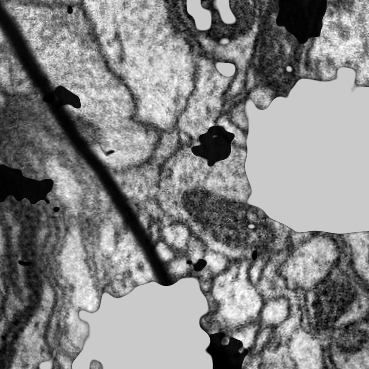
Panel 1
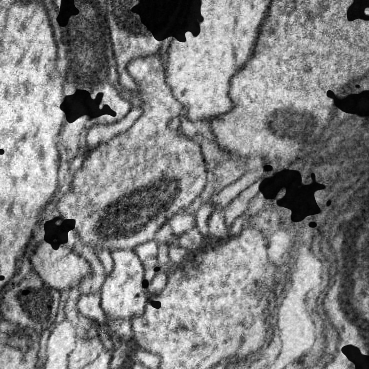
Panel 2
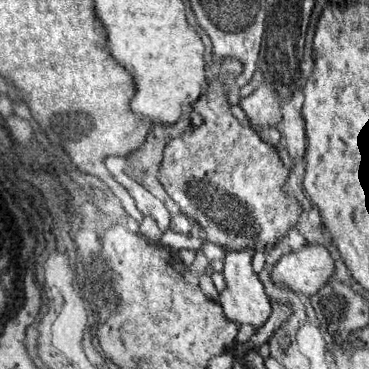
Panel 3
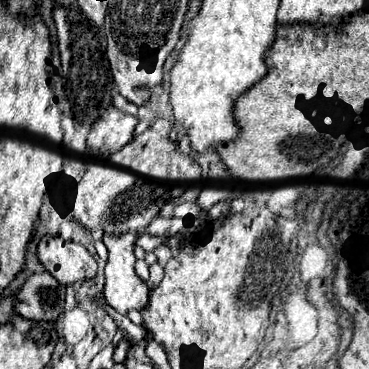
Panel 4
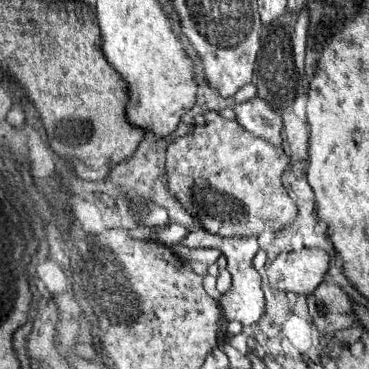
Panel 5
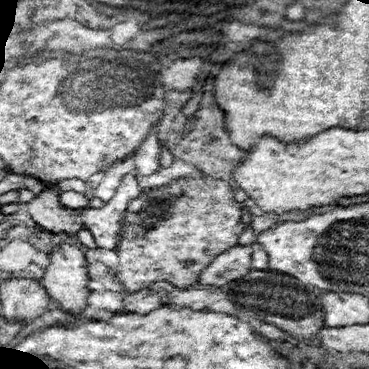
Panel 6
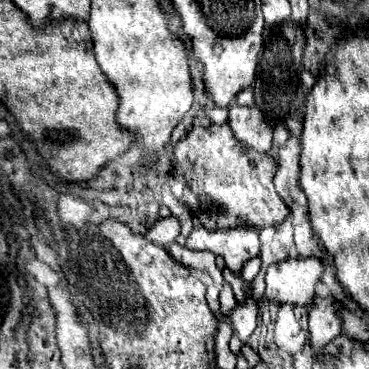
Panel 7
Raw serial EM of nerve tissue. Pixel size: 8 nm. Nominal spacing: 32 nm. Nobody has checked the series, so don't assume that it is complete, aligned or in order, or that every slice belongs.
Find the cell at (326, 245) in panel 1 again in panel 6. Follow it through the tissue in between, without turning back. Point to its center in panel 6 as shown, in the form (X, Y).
(65, 280)

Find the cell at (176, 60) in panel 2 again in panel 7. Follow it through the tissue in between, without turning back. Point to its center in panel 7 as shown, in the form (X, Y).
(138, 56)

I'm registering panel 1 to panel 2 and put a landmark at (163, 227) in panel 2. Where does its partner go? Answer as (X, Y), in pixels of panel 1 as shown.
(196, 240)

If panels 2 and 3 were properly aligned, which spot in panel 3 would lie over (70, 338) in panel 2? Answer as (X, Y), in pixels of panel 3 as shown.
(305, 340)

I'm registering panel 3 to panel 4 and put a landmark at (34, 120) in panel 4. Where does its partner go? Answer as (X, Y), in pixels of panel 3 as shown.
(328, 97)

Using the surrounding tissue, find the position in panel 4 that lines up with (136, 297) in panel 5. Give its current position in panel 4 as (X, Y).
(234, 285)

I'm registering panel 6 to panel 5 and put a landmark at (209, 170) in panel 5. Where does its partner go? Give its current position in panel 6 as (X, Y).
(191, 216)

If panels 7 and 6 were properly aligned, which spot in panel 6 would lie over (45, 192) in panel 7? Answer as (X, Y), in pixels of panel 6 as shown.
(208, 41)

